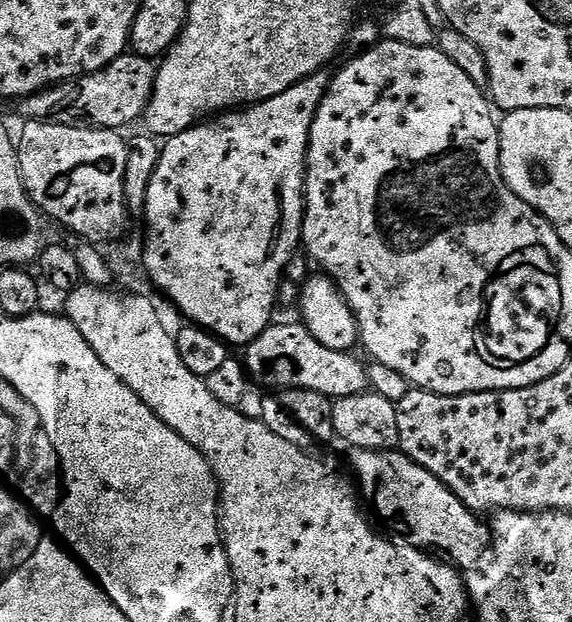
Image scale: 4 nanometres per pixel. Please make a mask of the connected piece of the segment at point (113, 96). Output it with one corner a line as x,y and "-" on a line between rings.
134,53
118,55
105,69
97,73
83,75
79,79
70,79
68,83
57,83
48,87
46,91
40,91
38,95
29,95
22,100
21,107
31,121
50,121
66,127
96,127
102,131
119,131
130,123
135,123
147,114
147,106
151,100
151,94
155,88
155,73
157,63
154,59
146,59

